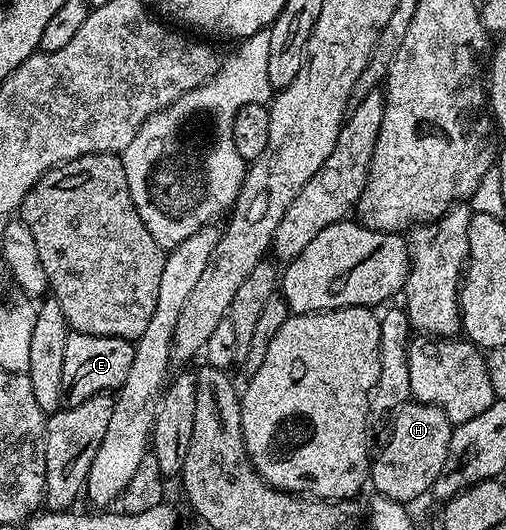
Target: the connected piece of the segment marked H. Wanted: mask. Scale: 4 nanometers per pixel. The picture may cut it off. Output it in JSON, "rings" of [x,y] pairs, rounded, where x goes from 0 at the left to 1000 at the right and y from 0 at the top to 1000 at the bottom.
{"rings":[[[812,757],[777,777],[771,802],[771,823],[755,853],[737,860],[727,904],[735,919],[739,911],[737,925],[745,932],[802,953],[808,942],[826,942],[840,926],[844,932],[856,921],[862,900],[877,889],[893,800],[862,764]]]}

